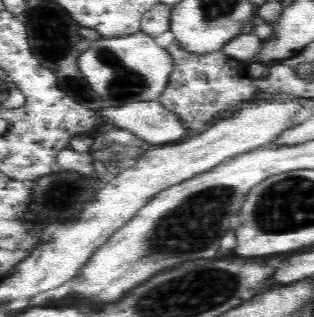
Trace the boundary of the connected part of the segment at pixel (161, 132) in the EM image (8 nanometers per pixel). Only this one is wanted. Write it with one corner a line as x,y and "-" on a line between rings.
151,100
143,103
123,104
119,107
99,109
109,124
133,131
149,143
171,143
185,138
187,127
177,114
169,111
161,102

